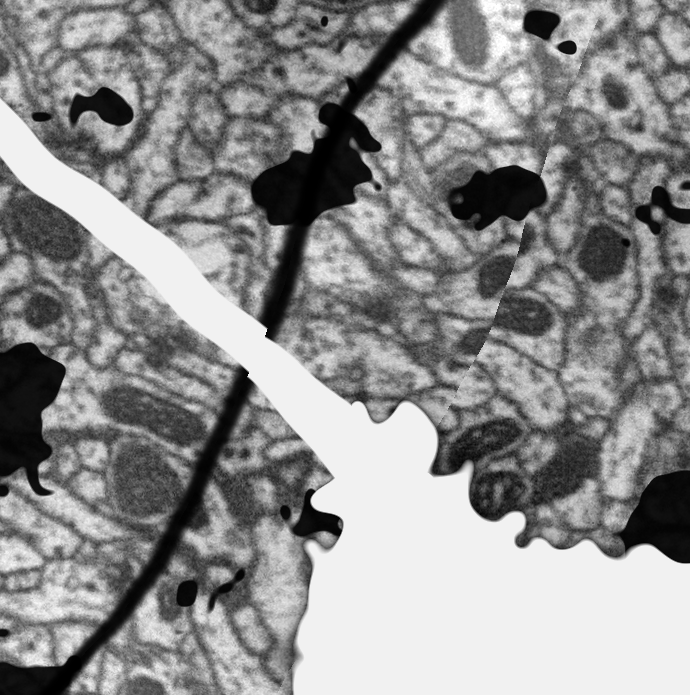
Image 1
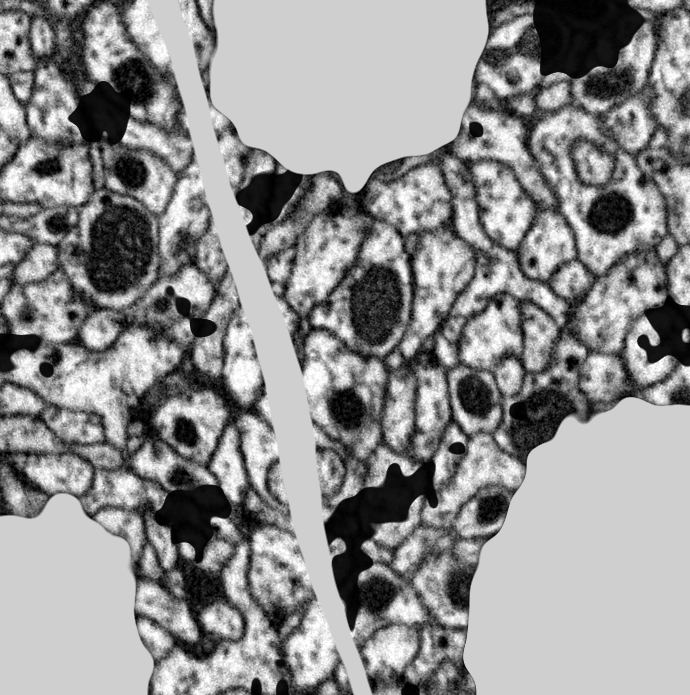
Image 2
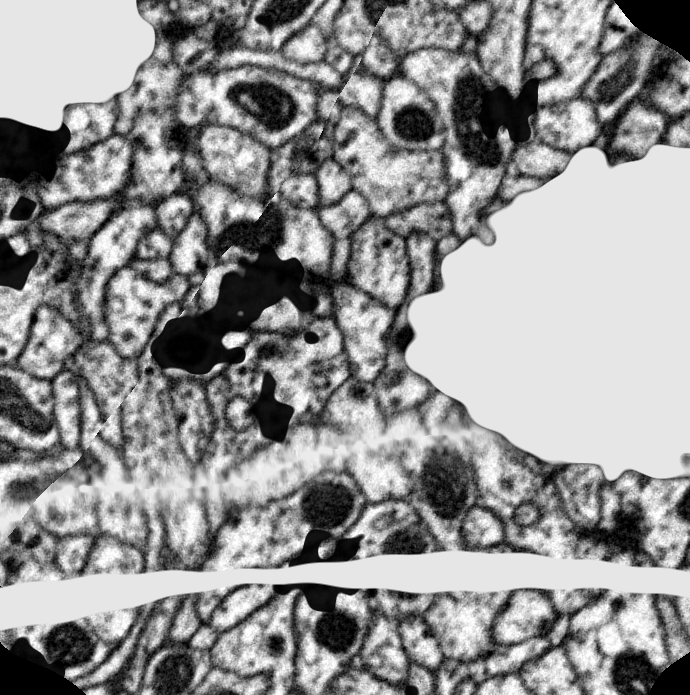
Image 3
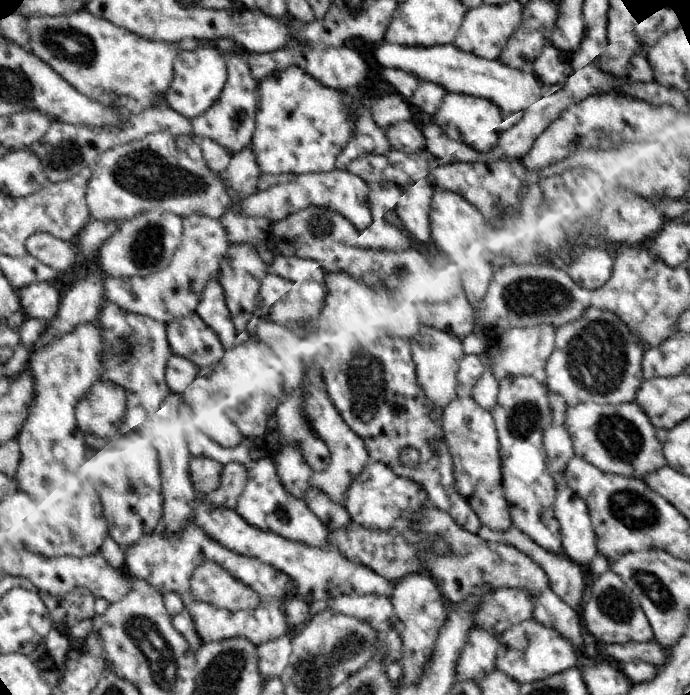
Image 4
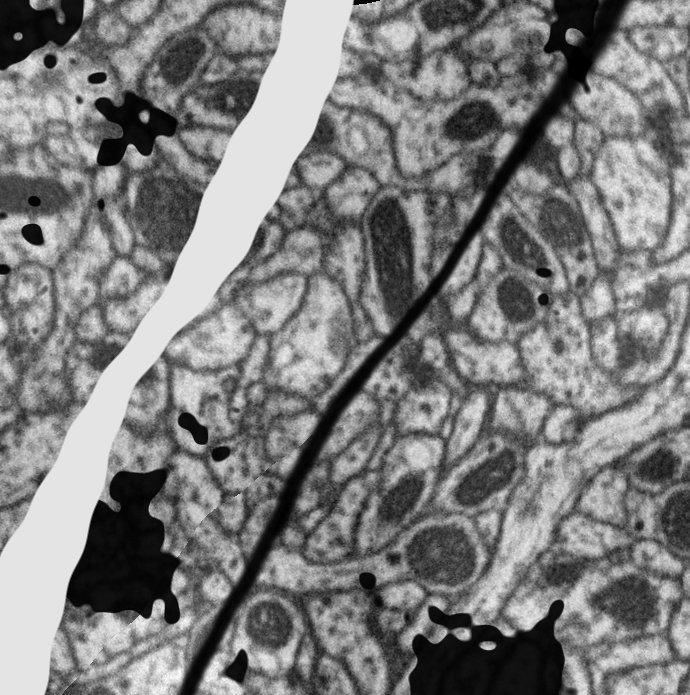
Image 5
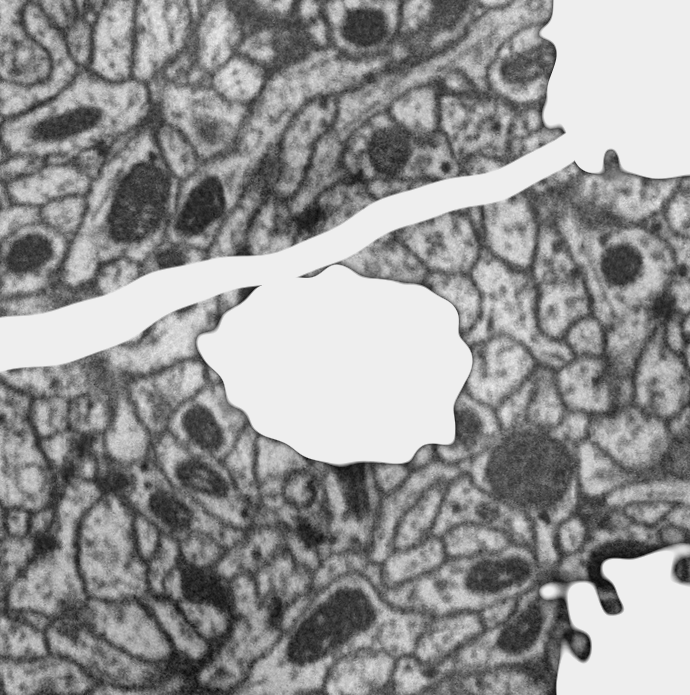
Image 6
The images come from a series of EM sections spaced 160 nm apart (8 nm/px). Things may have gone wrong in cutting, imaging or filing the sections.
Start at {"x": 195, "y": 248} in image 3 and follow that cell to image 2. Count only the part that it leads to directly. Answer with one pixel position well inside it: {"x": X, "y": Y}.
{"x": 540, "y": 332}

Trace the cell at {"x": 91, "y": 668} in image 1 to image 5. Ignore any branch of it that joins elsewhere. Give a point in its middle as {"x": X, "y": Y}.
{"x": 610, "y": 603}

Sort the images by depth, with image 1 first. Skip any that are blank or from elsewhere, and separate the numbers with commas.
1, 5, 6, 2, 4, 3

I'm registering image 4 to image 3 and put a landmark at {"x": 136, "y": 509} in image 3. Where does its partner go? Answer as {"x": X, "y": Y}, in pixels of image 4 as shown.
{"x": 484, "y": 604}

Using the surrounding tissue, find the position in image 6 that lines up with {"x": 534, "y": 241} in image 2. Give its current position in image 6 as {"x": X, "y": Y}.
{"x": 539, "y": 284}

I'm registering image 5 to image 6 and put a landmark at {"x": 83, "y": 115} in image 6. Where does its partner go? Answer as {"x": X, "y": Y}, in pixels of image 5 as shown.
{"x": 575, "y": 611}

